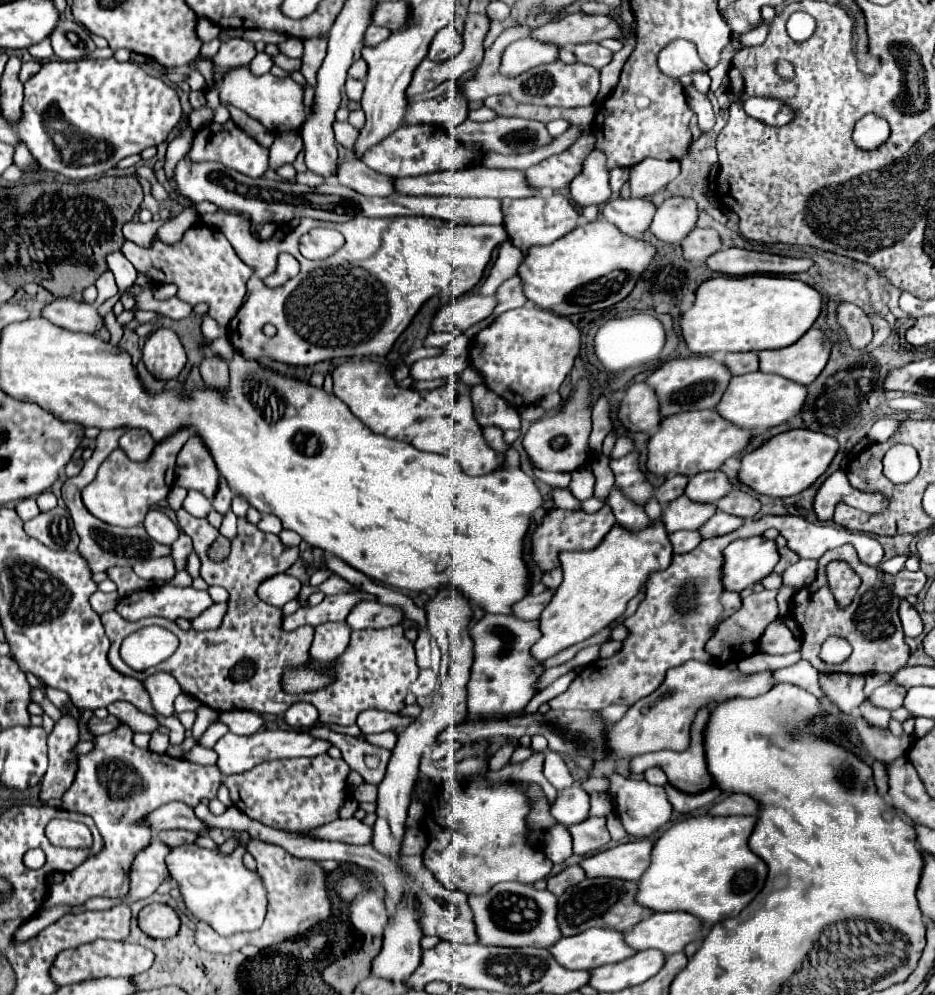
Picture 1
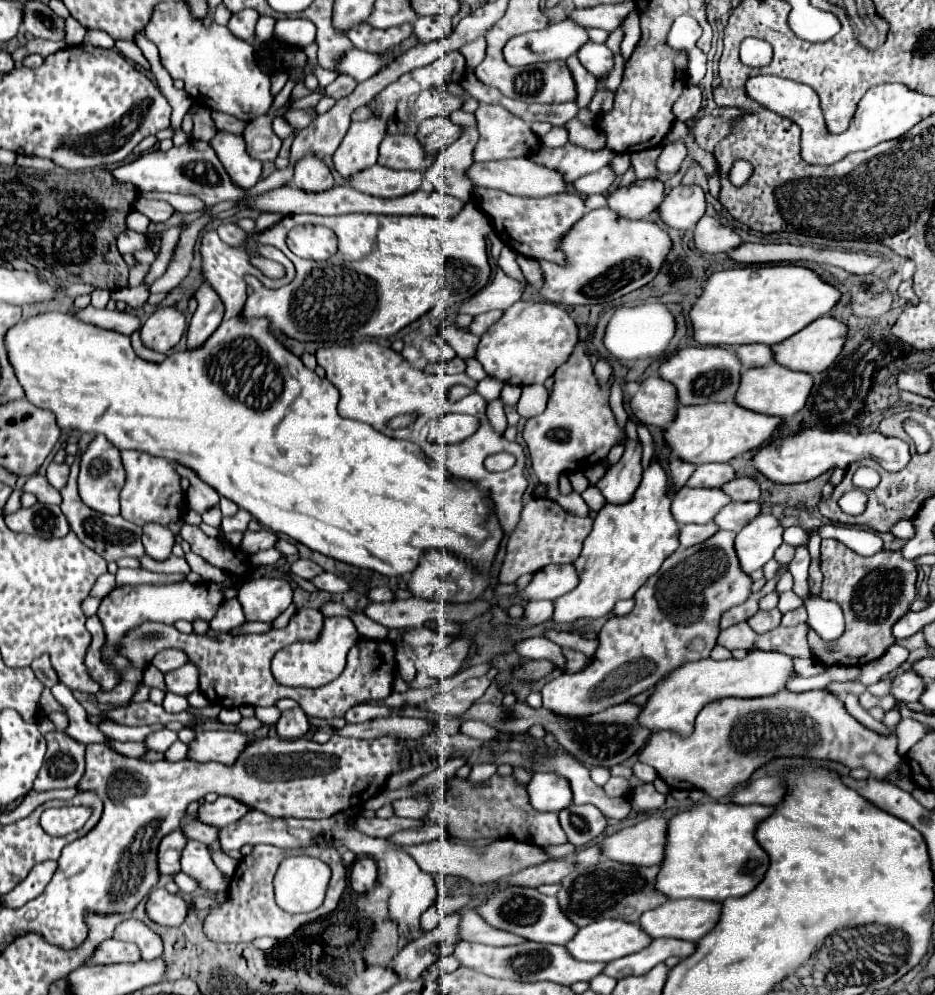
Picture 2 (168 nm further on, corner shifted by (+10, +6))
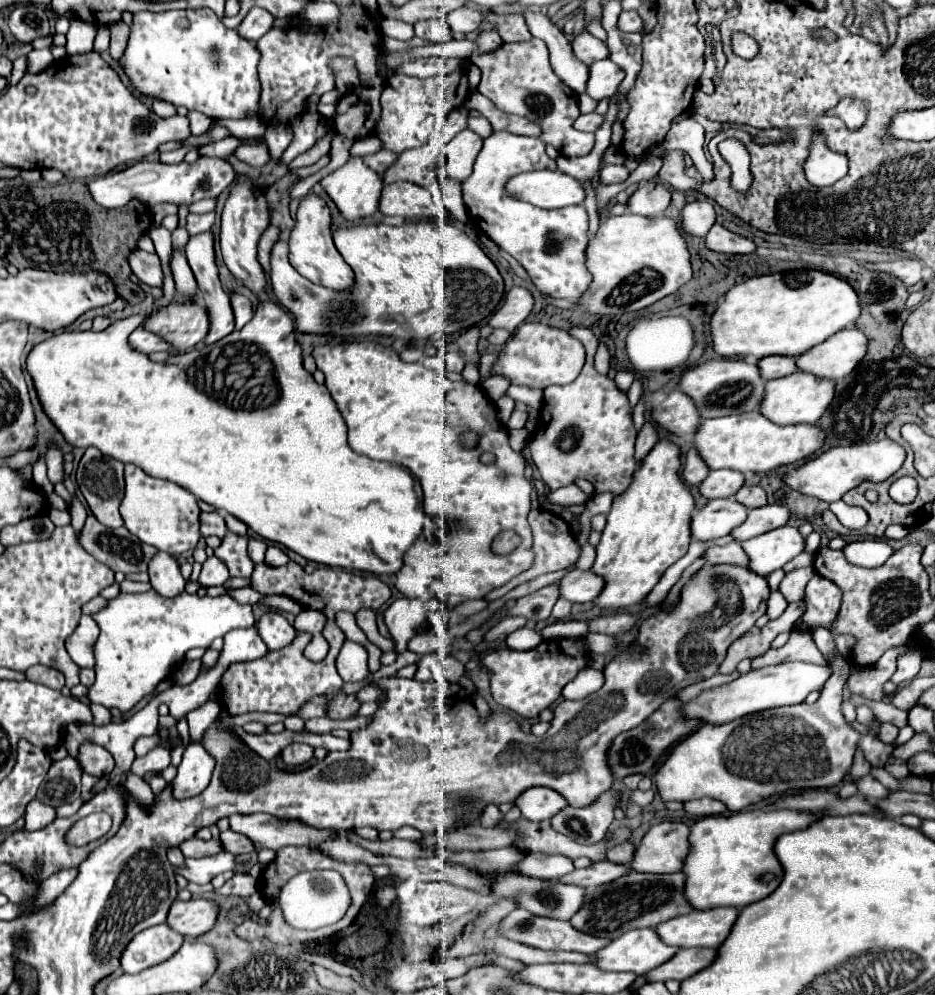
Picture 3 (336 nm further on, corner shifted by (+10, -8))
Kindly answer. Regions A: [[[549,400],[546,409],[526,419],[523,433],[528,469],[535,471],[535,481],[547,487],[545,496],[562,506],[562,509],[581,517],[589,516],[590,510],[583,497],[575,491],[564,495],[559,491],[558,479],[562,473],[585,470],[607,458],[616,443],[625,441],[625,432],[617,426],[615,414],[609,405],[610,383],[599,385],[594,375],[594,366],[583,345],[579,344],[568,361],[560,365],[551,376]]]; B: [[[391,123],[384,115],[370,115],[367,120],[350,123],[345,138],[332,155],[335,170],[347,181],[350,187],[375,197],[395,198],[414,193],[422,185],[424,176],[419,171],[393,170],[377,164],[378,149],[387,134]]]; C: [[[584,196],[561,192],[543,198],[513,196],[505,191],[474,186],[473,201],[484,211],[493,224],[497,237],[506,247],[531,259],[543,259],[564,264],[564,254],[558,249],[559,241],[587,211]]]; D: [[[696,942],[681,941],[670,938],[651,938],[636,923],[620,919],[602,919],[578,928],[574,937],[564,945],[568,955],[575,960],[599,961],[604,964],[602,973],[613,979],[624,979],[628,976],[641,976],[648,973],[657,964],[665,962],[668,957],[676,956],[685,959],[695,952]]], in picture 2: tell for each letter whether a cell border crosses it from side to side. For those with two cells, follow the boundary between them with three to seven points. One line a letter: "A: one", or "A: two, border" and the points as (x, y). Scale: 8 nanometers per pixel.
A: one
B: two, border (376, 164), (366, 166), (354, 172), (347, 180)
C: one
D: two, border (652, 938), (643, 948), (607, 961), (605, 964)

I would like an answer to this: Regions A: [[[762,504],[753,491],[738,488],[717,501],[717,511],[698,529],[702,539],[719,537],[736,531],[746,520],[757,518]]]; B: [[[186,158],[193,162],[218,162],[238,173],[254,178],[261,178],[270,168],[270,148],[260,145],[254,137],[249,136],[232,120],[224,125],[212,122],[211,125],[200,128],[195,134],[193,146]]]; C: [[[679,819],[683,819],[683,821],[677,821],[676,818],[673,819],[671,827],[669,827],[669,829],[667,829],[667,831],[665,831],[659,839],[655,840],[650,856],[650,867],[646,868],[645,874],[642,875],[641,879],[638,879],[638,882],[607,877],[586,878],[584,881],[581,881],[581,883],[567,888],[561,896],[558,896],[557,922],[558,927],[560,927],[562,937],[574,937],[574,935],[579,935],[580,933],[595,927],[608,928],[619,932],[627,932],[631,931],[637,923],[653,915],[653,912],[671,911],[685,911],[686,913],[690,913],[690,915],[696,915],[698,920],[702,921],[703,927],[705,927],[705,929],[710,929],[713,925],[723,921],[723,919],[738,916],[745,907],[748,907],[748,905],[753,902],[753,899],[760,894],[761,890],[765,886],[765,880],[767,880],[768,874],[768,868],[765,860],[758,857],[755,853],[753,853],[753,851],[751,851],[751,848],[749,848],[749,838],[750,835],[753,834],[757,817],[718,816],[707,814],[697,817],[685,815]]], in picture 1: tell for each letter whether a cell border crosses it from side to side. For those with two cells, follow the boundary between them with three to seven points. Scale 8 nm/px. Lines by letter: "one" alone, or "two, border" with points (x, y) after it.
A: two, border (717, 510), (736, 514), (745, 520)
B: one
C: two, border (638, 882), (635, 899), (654, 911)

